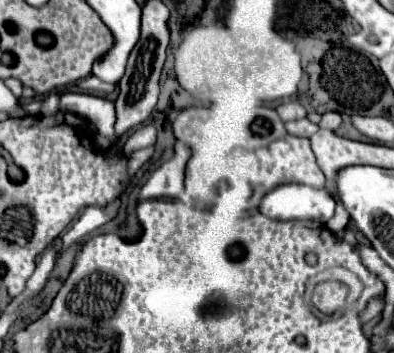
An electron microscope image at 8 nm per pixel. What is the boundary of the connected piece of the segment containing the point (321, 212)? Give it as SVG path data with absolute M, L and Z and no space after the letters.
M279 185L271 189L259 203L259 211L271 219L309 219L327 223L333 217L335 201L325 193L325 189L313 189L309 185Z

